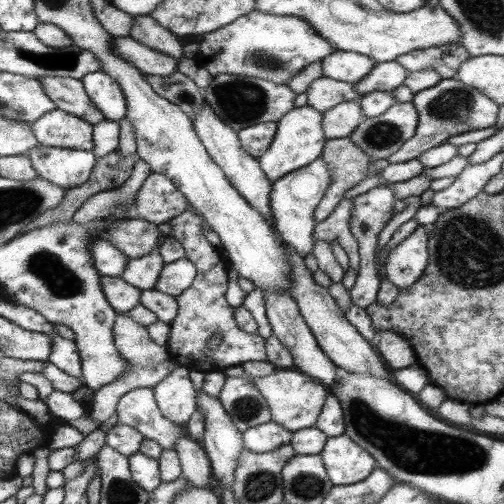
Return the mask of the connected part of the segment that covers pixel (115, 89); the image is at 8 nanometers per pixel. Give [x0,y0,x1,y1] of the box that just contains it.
[80,71,127,122]

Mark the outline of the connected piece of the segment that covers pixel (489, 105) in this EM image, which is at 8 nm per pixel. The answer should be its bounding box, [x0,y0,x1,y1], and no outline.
[386,78,498,164]

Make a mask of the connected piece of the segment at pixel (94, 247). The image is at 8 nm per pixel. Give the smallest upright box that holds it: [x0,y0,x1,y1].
[89,237,128,277]

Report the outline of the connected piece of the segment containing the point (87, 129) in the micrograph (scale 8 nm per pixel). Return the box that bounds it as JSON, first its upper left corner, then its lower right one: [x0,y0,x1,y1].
[30,109,93,151]

